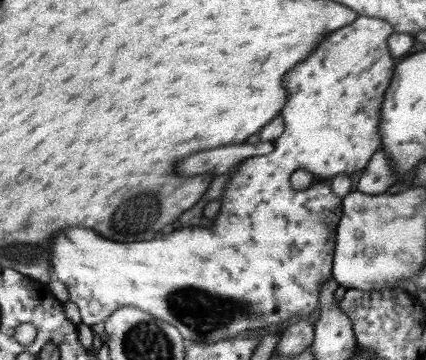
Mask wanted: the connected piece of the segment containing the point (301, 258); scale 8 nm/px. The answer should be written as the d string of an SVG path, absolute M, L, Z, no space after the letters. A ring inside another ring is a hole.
M360 16L354 19L352 24L334 30L330 34L330 38L324 38L324 42L320 42L318 50L306 58L300 66L292 68L286 76L286 86L290 92L290 98L282 110L282 118L284 118L284 132L275 140L273 151L270 154L260 155L257 157L248 157L246 160L238 163L234 170L230 171L230 182L226 184L224 196L222 196L220 213L213 219L213 226L206 228L198 226L190 228L178 226L174 232L168 236L160 235L157 239L150 241L122 241L112 242L106 240L102 236L98 236L94 230L88 228L80 228L80 226L72 226L66 230L58 230L52 238L52 269L51 274L59 282L64 284L66 290L70 294L70 302L78 306L81 322L87 326L105 322L105 320L122 306L132 306L142 309L146 314L154 316L154 318L162 319L180 331L184 339L192 340L196 344L213 344L219 340L232 339L236 336L241 336L246 330L254 328L265 328L266 325L276 322L283 323L292 315L300 315L302 318L307 318L309 314L316 310L318 299L320 299L319 290L323 286L323 282L328 282L331 278L331 269L333 264L333 254L336 245L336 230L339 226L339 221L343 214L342 198L336 196L332 192L331 185L326 184L320 179L332 179L337 174L352 174L357 170L363 169L372 154L376 150L382 148L382 140L380 140L380 109L382 109L382 101L384 101L384 93L390 85L392 72L396 64L392 62L392 56L388 52L388 37L394 33L392 26L388 22L384 22L382 18L372 18L368 16ZM293 170L307 170L312 173L314 179L312 184L306 190L294 190L291 186L290 177Z

